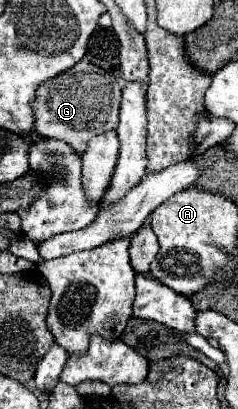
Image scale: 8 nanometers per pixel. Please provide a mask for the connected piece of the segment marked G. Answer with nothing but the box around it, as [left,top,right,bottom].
[32,60,120,152]

